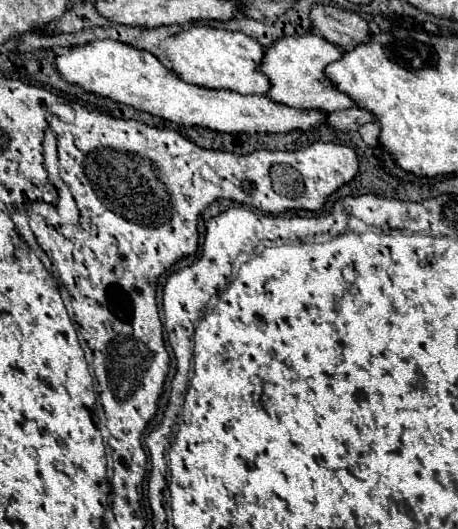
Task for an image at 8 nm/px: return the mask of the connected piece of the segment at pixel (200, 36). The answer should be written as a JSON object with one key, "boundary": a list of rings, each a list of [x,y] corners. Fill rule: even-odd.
{"boundary":[[[193,26],[165,40],[163,50],[171,60],[171,68],[189,84],[205,88],[225,88],[239,94],[267,94],[271,82],[257,70],[265,48],[251,36],[243,32],[217,30],[207,26]]]}

